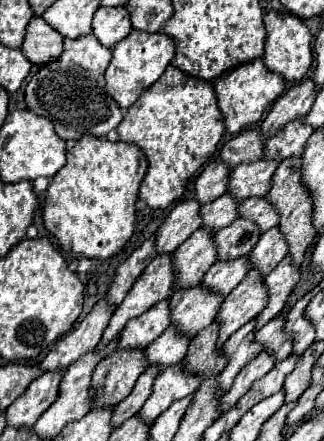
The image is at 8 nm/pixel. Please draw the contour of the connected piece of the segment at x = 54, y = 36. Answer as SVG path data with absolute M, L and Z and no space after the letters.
M36 16L26 26L26 38L20 50L32 64L48 64L62 54L62 40L62 34L46 24L44 18Z

